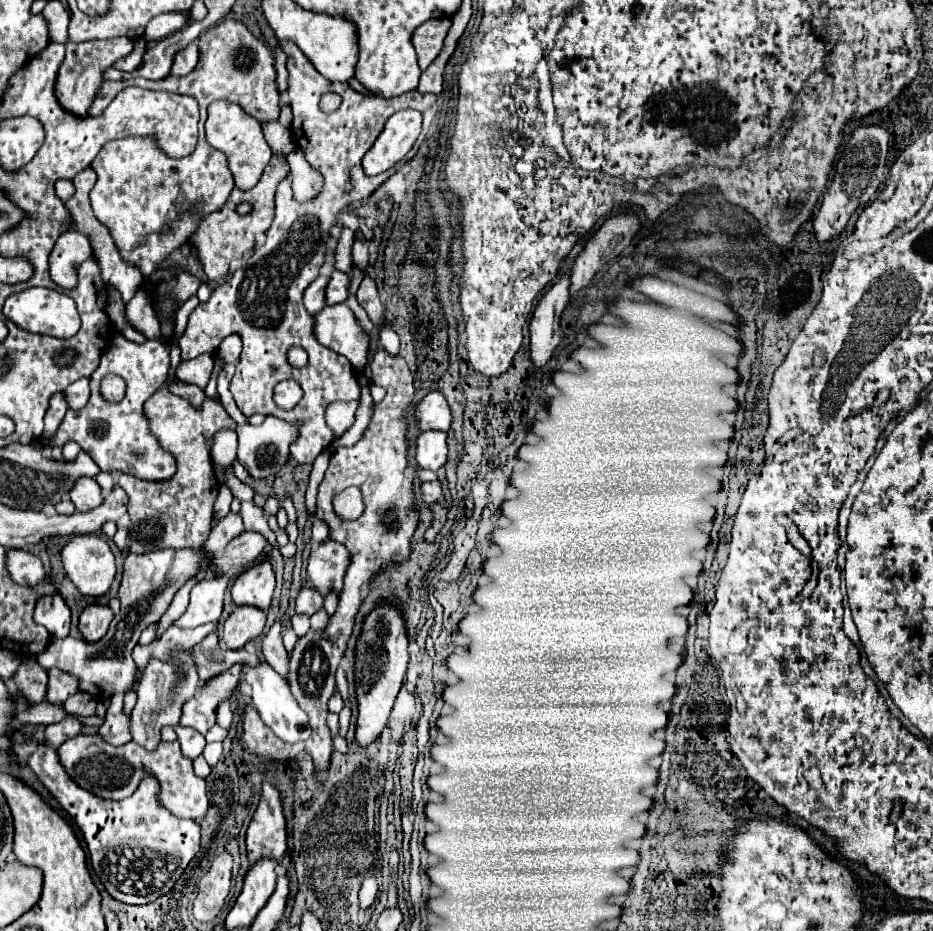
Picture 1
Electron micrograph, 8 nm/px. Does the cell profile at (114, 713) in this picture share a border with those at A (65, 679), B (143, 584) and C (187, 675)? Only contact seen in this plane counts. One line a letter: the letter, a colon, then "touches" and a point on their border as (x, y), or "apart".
A: apart
B: touches (116, 694)
C: touches (129, 727)

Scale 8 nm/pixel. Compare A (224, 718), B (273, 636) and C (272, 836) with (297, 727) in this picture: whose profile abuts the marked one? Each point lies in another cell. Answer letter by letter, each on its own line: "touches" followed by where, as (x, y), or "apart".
A: apart
B: touches (274, 669)
C: apart

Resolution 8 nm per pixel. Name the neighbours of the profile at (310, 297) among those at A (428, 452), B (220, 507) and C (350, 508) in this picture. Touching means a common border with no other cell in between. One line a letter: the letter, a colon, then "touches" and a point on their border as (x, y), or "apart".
A: apart
B: apart
C: apart

